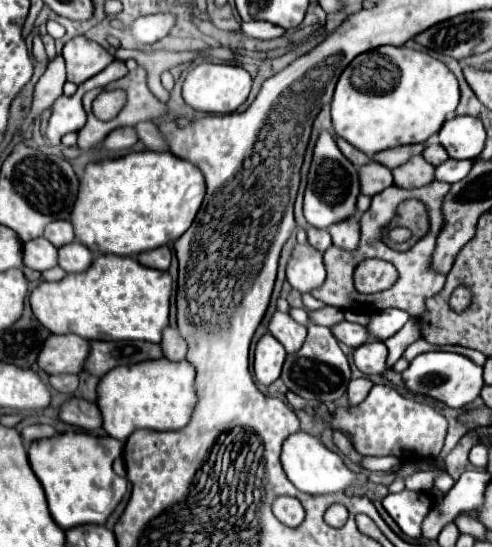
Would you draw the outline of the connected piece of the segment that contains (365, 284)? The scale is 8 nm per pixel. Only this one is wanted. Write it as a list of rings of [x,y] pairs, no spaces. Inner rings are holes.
[[[367,259],[357,265],[355,269],[355,289],[359,293],[379,293],[391,289],[399,273],[393,269],[391,263],[381,259]]]

